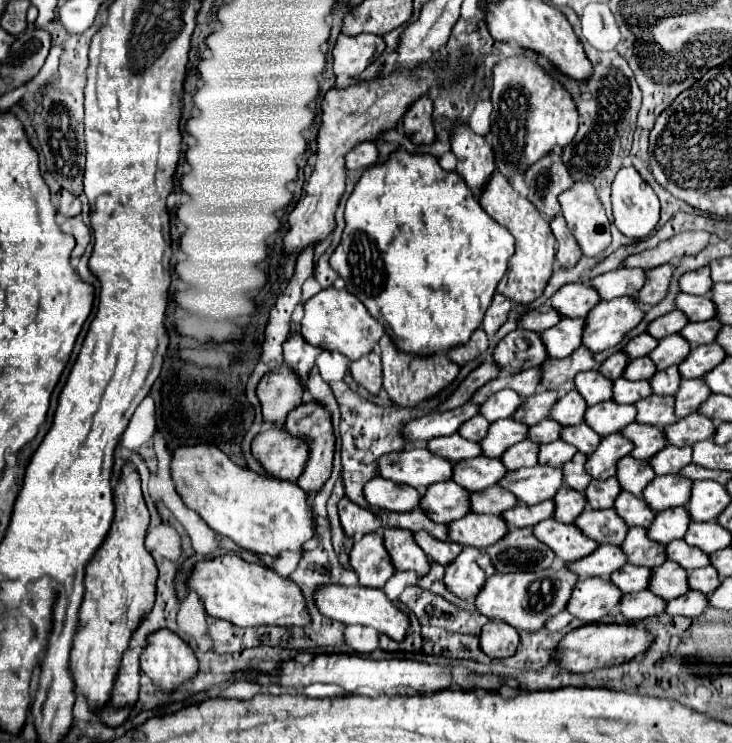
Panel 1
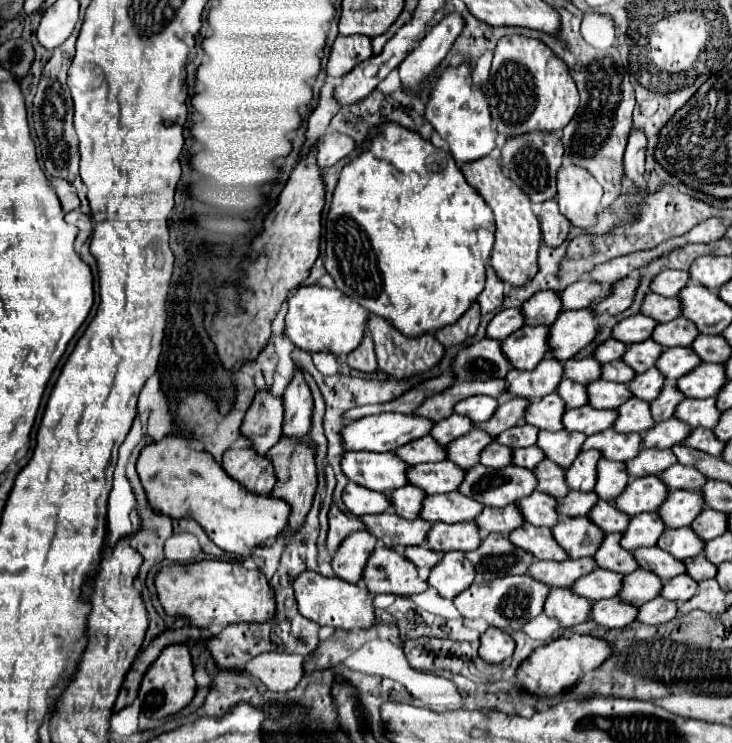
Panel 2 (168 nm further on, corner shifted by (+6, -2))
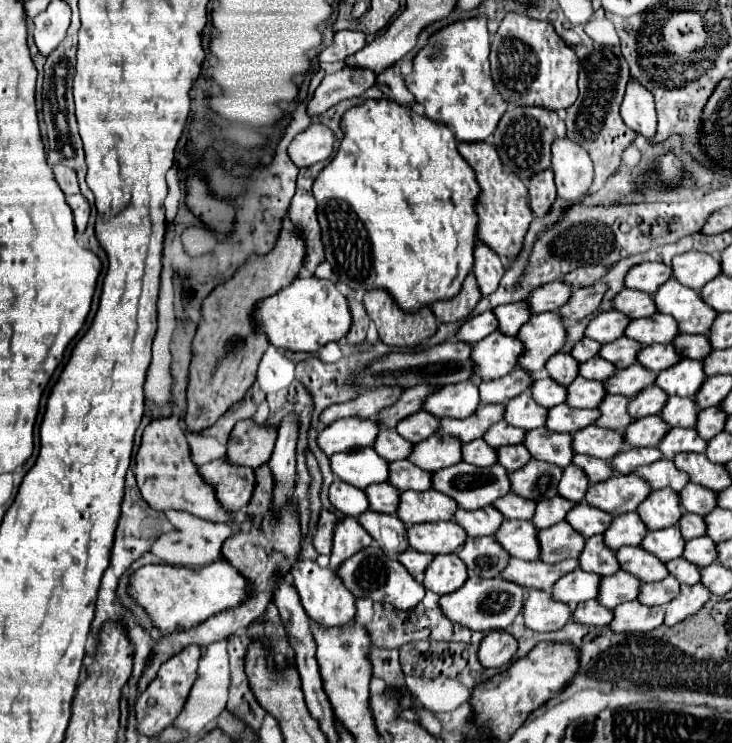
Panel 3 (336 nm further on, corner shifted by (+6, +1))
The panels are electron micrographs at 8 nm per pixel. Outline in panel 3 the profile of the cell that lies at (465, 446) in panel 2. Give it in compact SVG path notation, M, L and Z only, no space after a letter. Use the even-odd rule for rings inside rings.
M431 435L413 447L409 461L425 471L439 471L451 467L453 463L461 463L461 439L449 435Z

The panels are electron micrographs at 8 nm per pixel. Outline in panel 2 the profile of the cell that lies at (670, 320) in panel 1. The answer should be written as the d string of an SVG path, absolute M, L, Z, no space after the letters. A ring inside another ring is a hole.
M635 314L635 316L623 318L621 322L617 322L613 326L611 336L619 342L635 344L635 342L643 342L643 340L651 338L655 326L657 326L657 322L653 318L647 318L643 314Z

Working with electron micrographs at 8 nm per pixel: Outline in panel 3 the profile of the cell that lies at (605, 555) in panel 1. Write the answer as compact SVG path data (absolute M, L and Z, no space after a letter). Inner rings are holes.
M511 559L509 567L501 573L503 579L509 579L513 583L521 583L523 587L533 587L541 591L551 591L555 581L561 579L563 575L575 571L579 567L577 559L567 559L561 563L543 563L543 561L521 561L521 559Z

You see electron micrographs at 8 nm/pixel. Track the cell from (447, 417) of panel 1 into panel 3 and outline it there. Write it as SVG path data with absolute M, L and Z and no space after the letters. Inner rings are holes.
M345 417L319 433L319 447L329 457L353 447L369 447L375 443L379 431L381 423L377 423L375 417Z

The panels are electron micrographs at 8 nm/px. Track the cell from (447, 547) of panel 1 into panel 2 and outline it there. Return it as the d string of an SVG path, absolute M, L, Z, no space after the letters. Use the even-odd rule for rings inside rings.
M409 546L405 548L405 558L409 558L409 562L413 562L417 568L433 568L437 560L441 560L441 554L439 552L433 552L425 546Z

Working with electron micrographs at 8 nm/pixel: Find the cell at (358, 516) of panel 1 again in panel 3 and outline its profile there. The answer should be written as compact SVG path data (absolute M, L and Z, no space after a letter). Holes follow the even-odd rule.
M327 509L321 511L321 519L319 519L319 525L317 525L317 533L313 537L313 545L319 553L323 555L329 555L331 553L331 543L333 543L333 531L335 531L335 525L337 525L339 517Z

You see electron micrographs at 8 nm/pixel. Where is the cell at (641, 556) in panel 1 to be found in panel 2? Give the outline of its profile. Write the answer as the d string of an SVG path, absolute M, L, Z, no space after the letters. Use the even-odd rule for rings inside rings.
M605 534L597 554L593 556L597 562L597 568L605 568L611 572L619 572L619 574L631 574L633 570L637 570L637 562L633 558L633 554L629 550L623 550L619 546L619 538L621 534Z

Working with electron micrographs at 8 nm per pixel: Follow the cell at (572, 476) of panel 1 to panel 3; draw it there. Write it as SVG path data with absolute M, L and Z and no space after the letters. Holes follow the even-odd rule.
M531 459L525 467L513 471L509 477L513 483L513 491L517 495L541 501L541 499L553 499L557 495L561 469L557 465Z

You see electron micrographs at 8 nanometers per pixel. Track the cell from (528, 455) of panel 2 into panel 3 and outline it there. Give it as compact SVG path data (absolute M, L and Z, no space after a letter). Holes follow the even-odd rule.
M525 445L499 447L497 449L497 457L499 457L499 463L503 467L507 467L507 471L517 471L519 467L523 467L525 463L531 461L531 455L529 455L529 451L527 451Z

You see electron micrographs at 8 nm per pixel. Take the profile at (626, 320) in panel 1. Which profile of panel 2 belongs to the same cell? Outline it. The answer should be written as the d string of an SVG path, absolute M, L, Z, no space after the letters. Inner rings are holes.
M589 308L567 310L557 316L557 322L549 326L549 354L561 362L573 358L585 344L597 334L595 314Z

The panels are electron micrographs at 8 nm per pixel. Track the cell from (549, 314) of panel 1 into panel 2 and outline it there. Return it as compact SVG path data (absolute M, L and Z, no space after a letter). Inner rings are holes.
M507 308L497 312L491 322L487 324L485 336L493 338L493 340L503 340L509 334L513 334L515 330L519 330L523 326L523 316L519 312L519 308Z

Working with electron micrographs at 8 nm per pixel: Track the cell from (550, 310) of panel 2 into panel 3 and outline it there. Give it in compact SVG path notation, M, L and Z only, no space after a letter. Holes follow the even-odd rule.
M517 301L517 303L509 303L509 305L497 307L495 315L499 319L499 331L501 333L505 333L505 335L517 335L519 329L529 321L529 317L533 313L529 311L529 303Z

